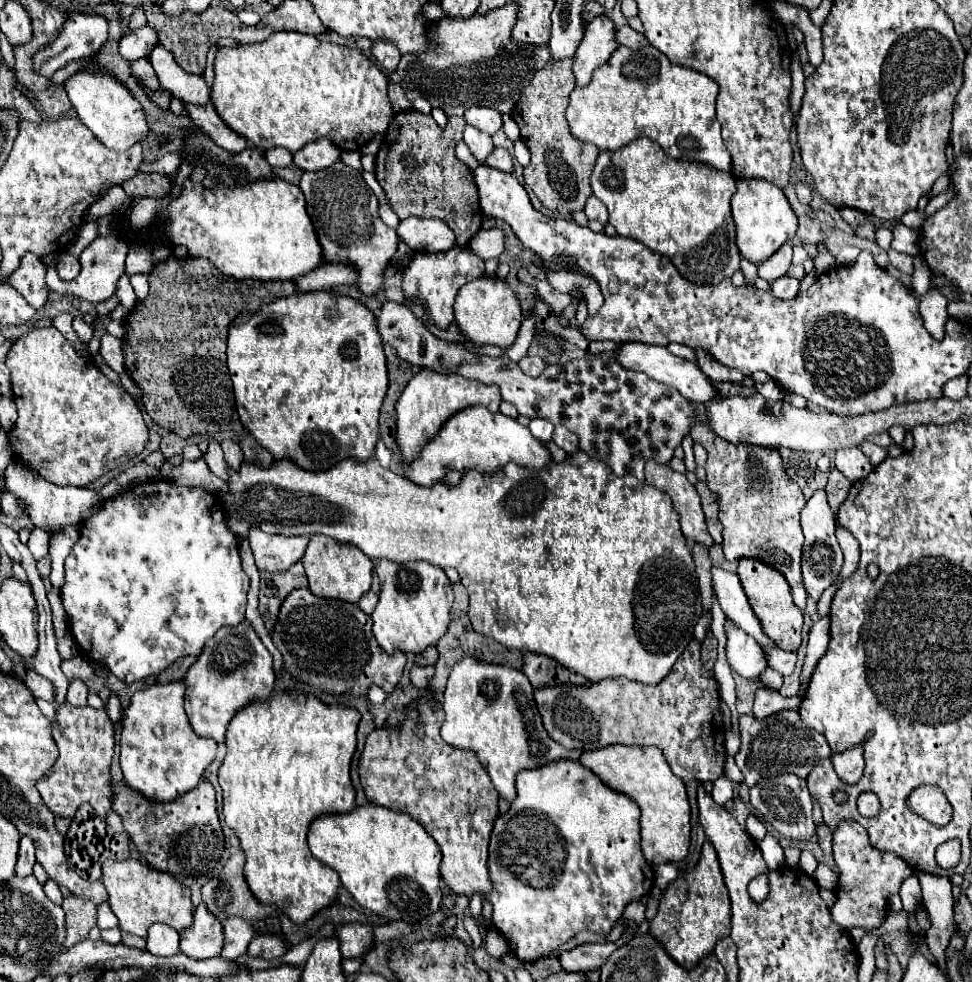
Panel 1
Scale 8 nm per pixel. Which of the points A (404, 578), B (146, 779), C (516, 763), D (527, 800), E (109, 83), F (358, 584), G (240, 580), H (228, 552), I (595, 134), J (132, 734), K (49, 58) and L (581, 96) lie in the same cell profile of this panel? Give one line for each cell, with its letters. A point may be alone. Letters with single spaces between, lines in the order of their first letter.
A
B J
C
D
E
F
G H
I L
K

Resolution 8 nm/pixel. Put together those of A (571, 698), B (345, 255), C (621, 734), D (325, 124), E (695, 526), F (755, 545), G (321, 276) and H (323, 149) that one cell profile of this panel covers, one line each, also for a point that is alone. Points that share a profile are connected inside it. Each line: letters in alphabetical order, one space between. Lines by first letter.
A C
B
D
E
F
G
H

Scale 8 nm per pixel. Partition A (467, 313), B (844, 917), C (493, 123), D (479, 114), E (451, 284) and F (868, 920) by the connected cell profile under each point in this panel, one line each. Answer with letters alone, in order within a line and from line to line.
A
B F
C D
E

